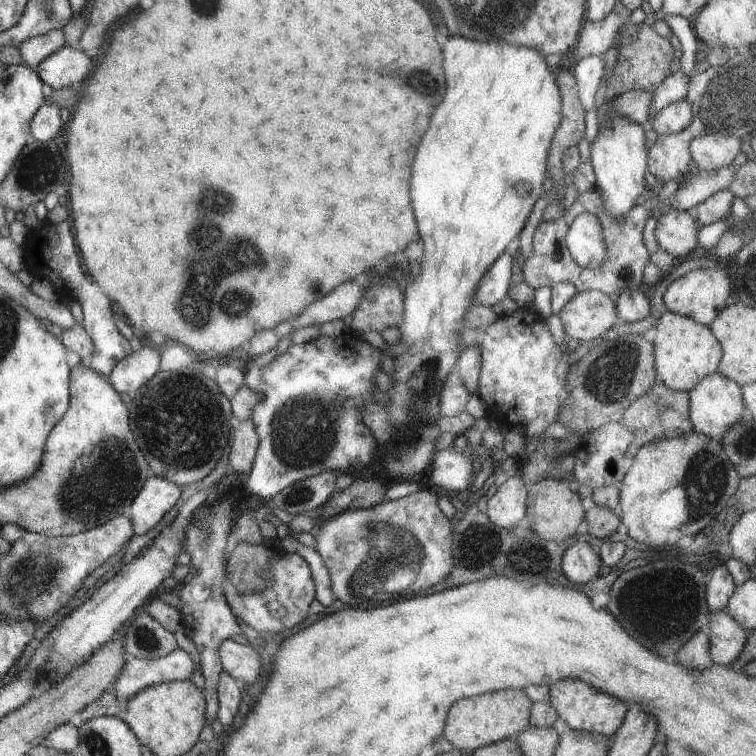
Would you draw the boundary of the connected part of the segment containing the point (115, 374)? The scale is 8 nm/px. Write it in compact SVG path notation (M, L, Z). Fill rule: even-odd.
M146 340L140 350L116 364L107 376L108 382L118 394L137 391L159 371L159 358L159 350Z

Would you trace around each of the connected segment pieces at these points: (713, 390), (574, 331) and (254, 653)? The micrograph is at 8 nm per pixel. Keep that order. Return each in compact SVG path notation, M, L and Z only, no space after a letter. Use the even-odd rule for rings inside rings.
M718 371L704 377L689 392L689 417L693 430L712 438L722 438L739 421L744 407L742 387Z
M578 291L557 315L567 339L581 342L598 338L614 326L616 302L598 291Z
M241 638L223 640L219 646L220 666L245 686L256 681L262 668L258 651Z

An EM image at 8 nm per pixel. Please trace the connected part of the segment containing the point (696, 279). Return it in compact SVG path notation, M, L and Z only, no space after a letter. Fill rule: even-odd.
M721 264L714 268L692 270L674 280L664 292L663 308L709 326L729 299L730 282Z

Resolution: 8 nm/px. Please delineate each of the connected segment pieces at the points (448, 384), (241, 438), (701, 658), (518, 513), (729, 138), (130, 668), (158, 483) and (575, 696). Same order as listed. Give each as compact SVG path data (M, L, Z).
M454 370L447 374L439 394L439 411L442 417L455 417L464 411L468 402L469 390L462 378Z
M251 419L240 425L235 425L234 428L230 468L238 474L248 473L257 453L259 438Z
M706 629L698 631L680 650L676 651L676 662L688 669L704 670L713 665L709 655L709 636Z
M517 475L497 488L487 502L486 514L496 526L512 529L526 518L528 487Z
M706 133L696 137L689 146L691 158L700 169L707 171L732 165L732 161L740 154L742 140L732 135Z
M176 647L171 653L157 659L128 657L120 676L112 689L122 706L142 689L170 681L189 680L194 674L196 663L188 652Z
M149 476L132 504L125 511L131 520L134 535L154 528L180 498L182 487L165 478Z
M562 680L549 686L551 697L549 703L556 709L559 720L564 721L566 726L572 730L585 733L601 734L608 741L619 729L628 706L625 702L620 702L618 698L610 694L593 689L592 686L580 682L580 680Z

